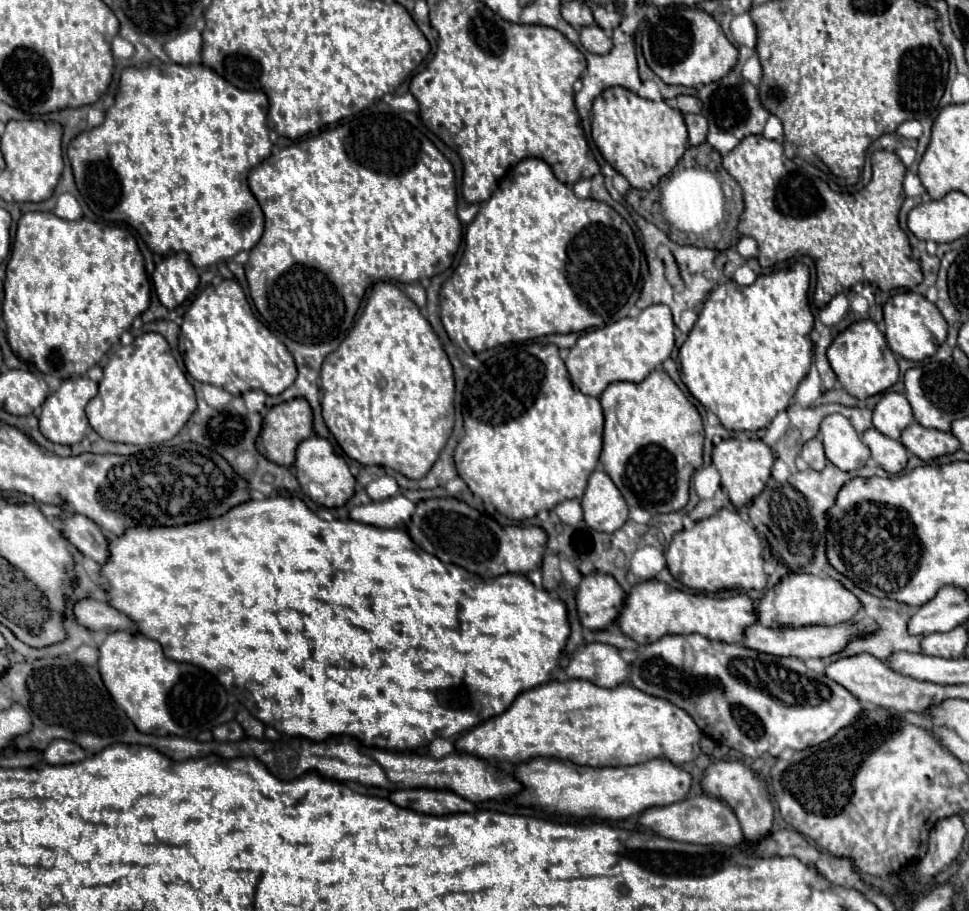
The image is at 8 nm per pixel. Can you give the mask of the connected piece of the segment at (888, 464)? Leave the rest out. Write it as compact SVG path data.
M868 428L868 430L862 434L862 440L864 440L864 444L870 448L872 458L874 458L886 472L898 474L898 472L904 470L906 460L908 460L908 454L906 454L906 448L904 448L898 440L880 434L876 428Z

